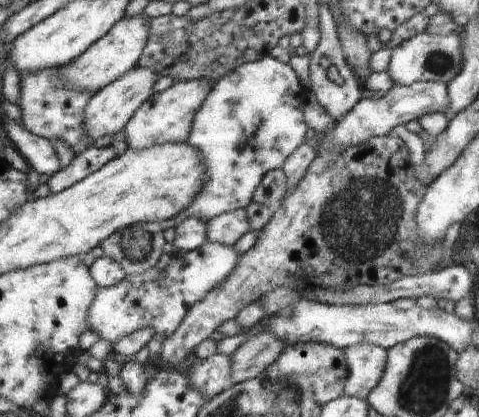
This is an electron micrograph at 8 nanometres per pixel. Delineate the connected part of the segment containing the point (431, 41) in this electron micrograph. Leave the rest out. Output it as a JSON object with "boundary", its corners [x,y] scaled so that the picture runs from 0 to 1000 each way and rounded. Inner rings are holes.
{"boundary":[[[958,72],[921,86],[921,82],[877,79],[862,91],[846,96],[837,110],[820,118],[816,149],[806,173],[820,187],[829,204],[862,204],[873,194],[910,194],[937,201],[967,158],[967,129],[962,129],[962,82]]]}

